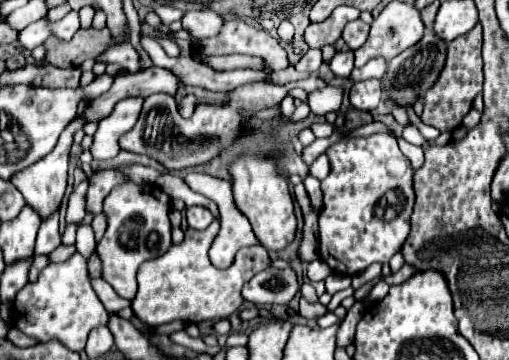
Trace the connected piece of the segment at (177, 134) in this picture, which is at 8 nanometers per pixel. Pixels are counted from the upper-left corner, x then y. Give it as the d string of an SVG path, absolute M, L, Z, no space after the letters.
M309 76L306 79L290 82L283 86L265 84L265 82L243 84L235 90L231 90L223 104L197 104L197 108L189 120L185 120L177 112L177 104L175 104L173 96L151 94L149 98L145 98L137 126L129 134L125 134L119 140L119 144L127 152L145 154L145 156L153 158L165 170L183 170L189 166L207 164L213 158L217 158L221 154L221 150L235 144L235 140L243 134L245 116L241 114L241 110L257 112L263 108L271 108L271 106L279 104L295 87L302 88L306 93L309 93L326 86L326 83L317 76Z

